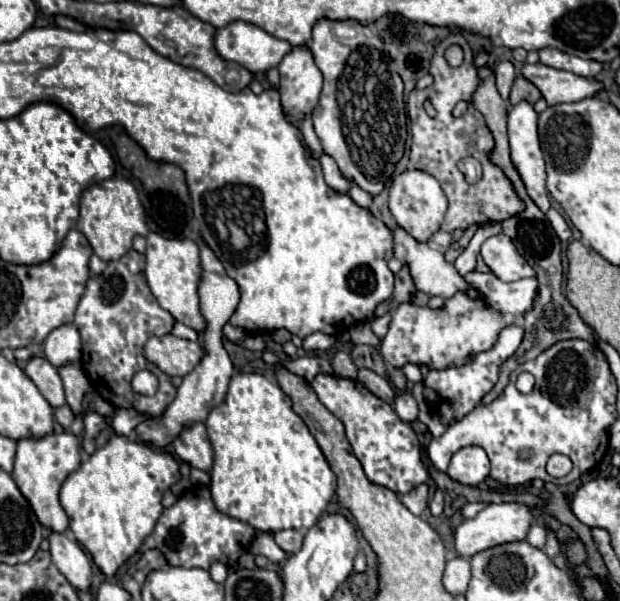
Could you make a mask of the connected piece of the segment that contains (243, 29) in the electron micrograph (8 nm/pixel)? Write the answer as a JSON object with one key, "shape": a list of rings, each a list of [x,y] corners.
{"shape":[[[232,21],[216,31],[214,47],[222,59],[240,63],[250,73],[264,73],[276,67],[292,45],[268,35],[258,25]]]}

